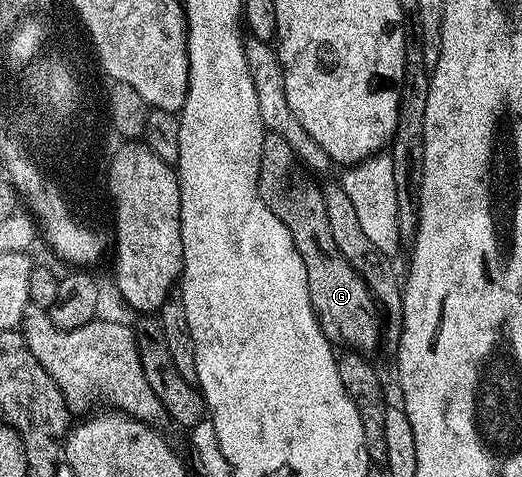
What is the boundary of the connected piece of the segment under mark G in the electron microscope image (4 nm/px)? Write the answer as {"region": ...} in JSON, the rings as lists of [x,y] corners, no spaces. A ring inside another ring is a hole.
{"region":[[[317,184],[296,186],[276,205],[276,212],[278,218],[288,227],[304,259],[308,291],[322,334],[335,346],[367,355],[373,354],[378,341],[380,345],[384,337],[380,306],[371,295],[364,279],[360,279],[360,275],[344,259],[344,255],[340,255],[336,239],[332,239],[321,188]]]}

